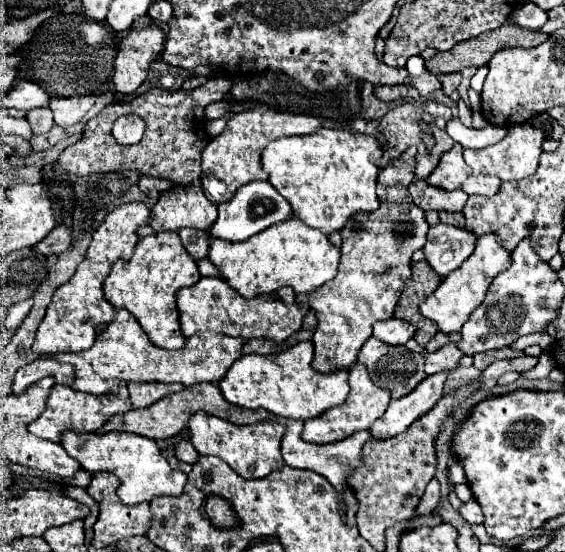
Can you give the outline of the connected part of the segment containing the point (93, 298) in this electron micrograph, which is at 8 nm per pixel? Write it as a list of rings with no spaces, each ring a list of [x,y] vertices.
[[[142,202],[122,204],[104,218],[104,222],[94,232],[94,238],[88,246],[84,262],[76,268],[76,274],[72,276],[72,280],[56,288],[52,302],[48,304],[46,316],[36,330],[36,340],[32,348],[36,354],[50,356],[60,352],[80,352],[80,350],[88,350],[94,344],[96,328],[108,326],[116,314],[112,304],[104,298],[102,284],[106,276],[110,274],[110,268],[114,266],[114,262],[128,260],[132,256],[132,250],[136,248],[136,242],[138,242],[136,230],[148,224],[148,220],[150,220],[150,208]]]

